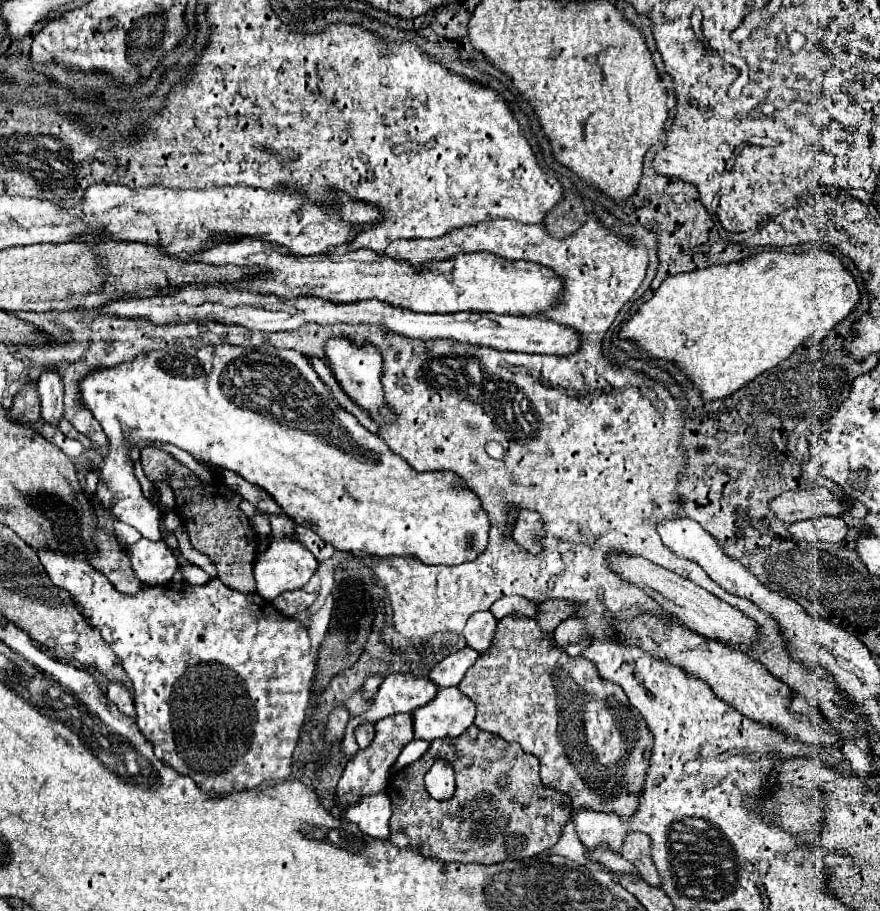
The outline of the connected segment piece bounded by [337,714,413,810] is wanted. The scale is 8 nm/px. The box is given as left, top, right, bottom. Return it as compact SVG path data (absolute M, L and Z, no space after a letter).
M391 714L391 718L379 720L375 724L373 742L367 748L359 750L345 766L345 772L337 784L337 806L345 810L345 808L351 808L355 802L359 802L363 796L383 792L387 786L387 776L389 776L389 770L391 770L395 758L399 756L403 746L411 742L411 738L413 738L411 714Z

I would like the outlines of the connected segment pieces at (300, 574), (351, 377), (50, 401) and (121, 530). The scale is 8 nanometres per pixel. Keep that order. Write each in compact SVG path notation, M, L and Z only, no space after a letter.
M293 530L293 556L259 556L255 560L257 594L269 602L287 590L299 590L317 572L319 562L309 548L299 546L297 532Z
M329 338L325 344L325 364L333 370L333 376L341 390L359 406L363 408L375 422L391 424L397 420L397 414L385 404L383 400L383 356L379 354L377 346L363 344L357 346L349 338Z
M55 368L43 370L39 376L39 396L41 396L41 416L45 422L59 424L63 416L63 380Z
M115 522L113 528L115 528L113 534L117 536L117 540L119 540L121 546L131 546L131 544L135 544L141 538L141 534L135 528L131 528L131 526L123 524L123 522Z

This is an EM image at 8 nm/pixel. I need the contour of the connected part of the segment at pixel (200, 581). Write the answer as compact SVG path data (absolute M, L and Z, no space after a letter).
M171 550L171 552L173 552L175 558L177 558L179 572L183 574L183 580L185 580L185 582L189 582L189 584L193 584L193 586L203 586L203 584L207 584L207 582L211 580L211 576L209 576L205 570L201 570L201 568L195 566L195 564L191 564L181 552L175 552L175 550Z

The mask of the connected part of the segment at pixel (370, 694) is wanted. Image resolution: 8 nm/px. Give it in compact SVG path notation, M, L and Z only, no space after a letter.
M375 674L375 676L369 676L367 680L365 680L365 684L363 684L363 698L365 700L373 700L375 698L375 694L377 694L377 690L379 690L379 686L381 686L381 682L383 682L383 676L379 676L379 674Z

